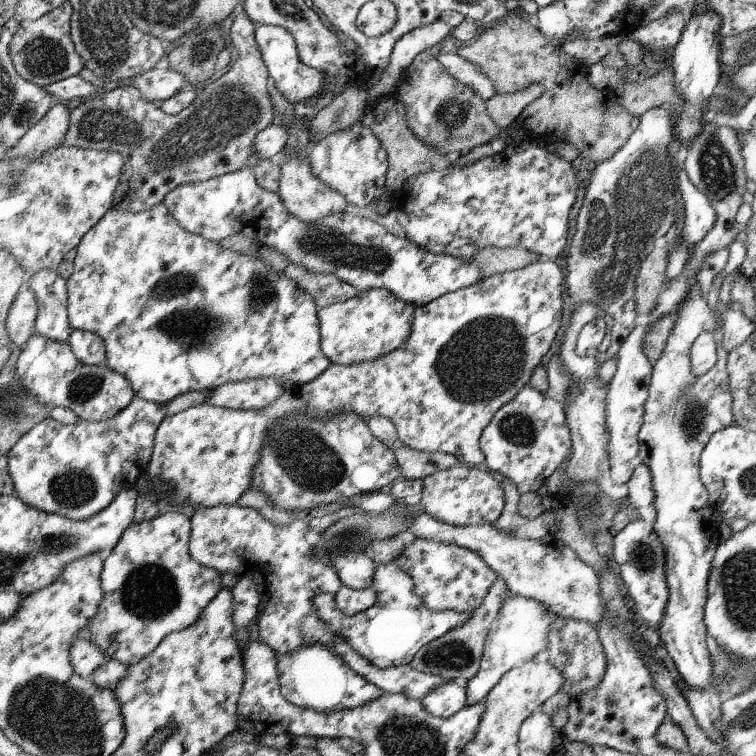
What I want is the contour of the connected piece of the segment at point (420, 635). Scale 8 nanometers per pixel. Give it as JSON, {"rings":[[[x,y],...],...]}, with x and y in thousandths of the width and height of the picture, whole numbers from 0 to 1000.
{"rings":[[[520,743],[505,745],[493,765],[496,798],[468,815],[455,815],[443,804],[442,786],[418,782],[413,794],[422,819],[451,845],[455,845],[481,873],[497,884],[512,885],[542,880],[550,862],[566,849],[582,844],[594,833],[611,828],[623,811],[606,808],[570,808],[561,802],[558,792],[548,782],[544,762],[532,757]]]}

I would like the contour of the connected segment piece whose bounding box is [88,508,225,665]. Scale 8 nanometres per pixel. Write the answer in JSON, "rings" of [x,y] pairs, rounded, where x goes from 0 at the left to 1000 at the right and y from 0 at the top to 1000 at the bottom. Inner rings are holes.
{"rings":[[[218,672],[201,688],[189,692],[176,690],[173,696],[163,704],[163,709],[157,714],[155,722],[140,733],[135,757],[136,792],[134,794],[131,808],[118,820],[116,829],[119,829],[122,836],[120,848],[146,870],[168,880],[184,877],[192,868],[198,866],[200,862],[210,854],[212,849],[217,847],[221,839],[242,835],[246,829],[251,829],[267,812],[267,807],[270,807],[274,799],[290,786],[291,780],[298,778],[294,769],[294,759],[286,753],[266,747],[251,734],[251,706],[253,688],[249,687],[246,681],[238,679],[237,673]]]}

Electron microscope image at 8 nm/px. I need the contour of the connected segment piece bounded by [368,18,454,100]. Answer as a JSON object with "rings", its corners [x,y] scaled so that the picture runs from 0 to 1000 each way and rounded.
{"rings":[[[585,24],[570,33],[538,42],[521,60],[515,89],[504,104],[487,119],[487,132],[524,123],[524,114],[548,75],[558,69],[573,70],[583,53],[598,45],[601,33],[587,29]]]}

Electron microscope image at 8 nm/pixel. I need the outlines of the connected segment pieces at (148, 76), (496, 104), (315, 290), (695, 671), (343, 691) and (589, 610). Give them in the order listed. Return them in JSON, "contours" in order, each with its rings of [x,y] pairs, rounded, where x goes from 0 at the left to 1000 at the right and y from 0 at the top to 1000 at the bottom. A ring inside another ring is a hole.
{"contours":[[[[205,90],[189,95],[172,106],[172,112],[183,122],[190,132],[197,136],[210,138],[226,127],[230,127],[238,118],[249,112],[243,99],[228,91]]],[[[702,111],[698,116],[683,123],[656,124],[642,134],[644,149],[660,171],[672,172],[685,156],[689,146],[706,135],[717,120],[717,112]]],[[[384,348],[376,362],[402,385],[414,392],[421,406],[455,399],[472,390],[472,384],[446,365],[406,360],[398,351]]],[[[914,380],[914,386],[911,388],[911,393],[898,405],[898,409],[894,413],[893,421],[893,430],[892,434],[885,439],[886,444],[881,451],[880,459],[877,460],[877,467],[873,470],[873,474],[865,480],[864,491],[860,496],[860,508],[857,512],[858,522],[856,530],[852,536],[852,548],[851,548],[851,560],[845,573],[845,603],[849,606],[849,611],[857,616],[861,624],[862,631],[862,643],[865,651],[868,653],[865,659],[865,669],[868,673],[868,690],[864,693],[865,704],[872,709],[873,720],[876,720],[876,725],[880,728],[880,763],[881,770],[884,774],[885,787],[882,791],[882,798],[880,802],[880,811],[877,819],[872,823],[870,828],[862,828],[862,831],[868,832],[874,843],[874,851],[884,861],[886,870],[892,874],[894,888],[899,892],[901,897],[905,898],[915,910],[933,911],[934,909],[942,909],[943,903],[942,899],[942,877],[940,877],[940,864],[937,861],[937,856],[934,854],[934,845],[938,844],[935,839],[935,833],[931,825],[931,811],[933,811],[933,802],[935,798],[935,772],[937,772],[937,761],[939,759],[940,753],[940,743],[947,728],[947,724],[951,720],[951,692],[944,687],[943,683],[943,673],[938,665],[938,653],[934,648],[934,644],[930,642],[930,638],[926,632],[925,626],[925,606],[927,604],[927,598],[930,593],[934,590],[934,586],[939,582],[939,578],[947,574],[951,569],[960,566],[971,561],[970,558],[970,548],[968,548],[968,522],[966,519],[966,513],[960,513],[964,508],[964,497],[962,491],[962,476],[963,476],[963,467],[956,463],[956,458],[951,455],[950,464],[948,464],[948,478],[947,481],[934,493],[926,497],[921,497],[914,488],[914,479],[913,479],[913,470],[914,470],[914,458],[918,455],[921,447],[923,447],[925,442],[934,440],[939,437],[947,437],[947,423],[942,421],[942,415],[939,415],[939,410],[937,407],[937,401],[934,396],[927,393],[927,386],[918,380]],[[913,512],[914,519],[907,522],[906,513]]],[[[417,852],[376,866],[368,873],[369,909],[381,929],[403,938],[447,940],[481,934],[500,922],[504,914],[496,905],[468,889],[434,854]]],[[[561,675],[552,680],[538,701],[542,710],[571,713],[587,720],[601,718],[634,733],[669,769],[675,786],[706,792],[738,816],[772,819],[790,831],[803,808],[800,795],[792,787],[790,757],[770,743],[755,725],[733,708],[689,714],[660,702],[655,693],[597,694],[578,689]]]]}

